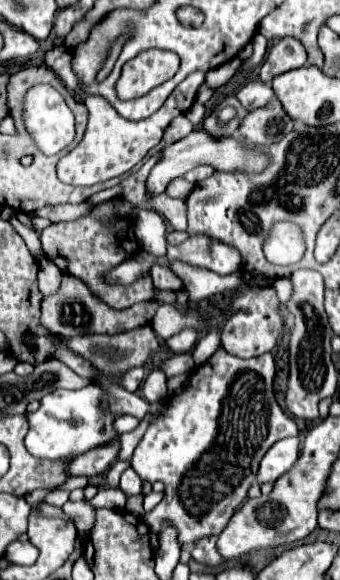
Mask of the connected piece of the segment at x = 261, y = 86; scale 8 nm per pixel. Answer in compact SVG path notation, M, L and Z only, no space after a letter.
M260 79L248 81L248 83L236 93L236 99L240 101L240 105L242 105L246 111L252 111L252 109L258 109L258 107L266 105L272 97L274 97L274 91L272 91L270 83L262 83Z

